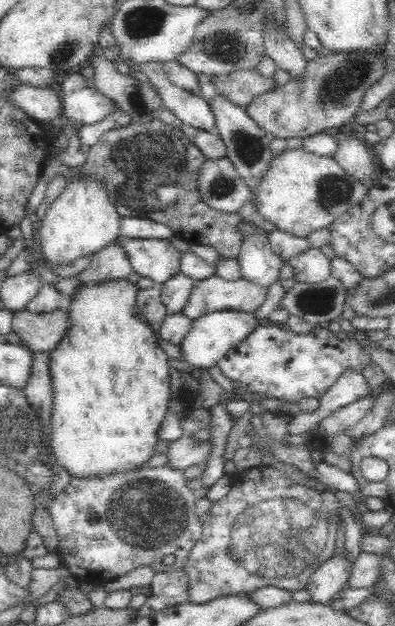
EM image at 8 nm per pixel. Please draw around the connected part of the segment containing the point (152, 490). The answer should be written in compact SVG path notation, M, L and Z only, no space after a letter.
M168 464L158 467L141 467L125 473L115 473L102 477L75 478L71 477L68 484L50 501L48 512L53 520L54 530L59 538L59 552L57 555L61 558L61 564L68 568L73 578L79 578L80 584L86 585L104 585L113 581L119 576L124 576L134 568L149 566L156 574L161 572L170 572L170 570L183 569L187 563L187 558L195 544L199 542L202 536L202 519L196 514L195 502L197 502L194 490L187 486L187 478L184 476L184 470L169 466Z

